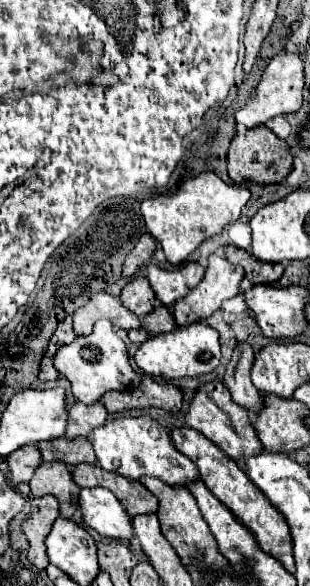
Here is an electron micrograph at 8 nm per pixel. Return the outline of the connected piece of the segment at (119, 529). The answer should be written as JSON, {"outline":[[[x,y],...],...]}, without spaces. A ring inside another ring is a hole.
{"outline":[[[105,487],[81,489],[79,511],[85,525],[111,539],[131,539],[131,517]]]}

